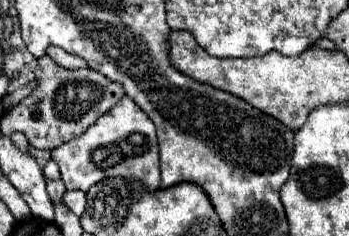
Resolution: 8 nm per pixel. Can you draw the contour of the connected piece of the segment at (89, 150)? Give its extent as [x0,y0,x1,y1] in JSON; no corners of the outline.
[51,95,159,193]

